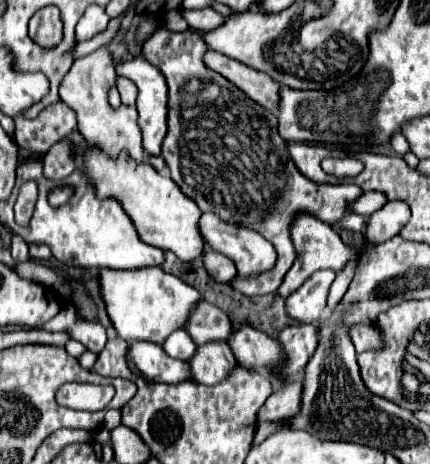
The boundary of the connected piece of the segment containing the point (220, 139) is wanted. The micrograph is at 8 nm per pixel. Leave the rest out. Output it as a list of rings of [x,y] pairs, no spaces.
[[[161,27],[161,29],[159,29],[159,35],[153,35],[153,37],[147,41],[147,47],[143,47],[143,51],[141,51],[141,55],[143,55],[151,65],[155,65],[155,67],[159,67],[159,69],[163,71],[163,75],[165,75],[165,79],[167,79],[167,85],[169,85],[169,131],[167,131],[167,137],[165,137],[165,141],[163,141],[163,151],[161,151],[161,155],[163,155],[163,159],[165,159],[169,171],[171,171],[171,179],[181,187],[181,191],[183,191],[187,197],[195,199],[195,203],[199,203],[199,207],[213,207],[213,211],[215,211],[217,215],[231,215],[231,221],[237,221],[239,225],[249,227],[249,229],[261,233],[267,241],[271,241],[271,243],[275,245],[279,257],[277,257],[275,267],[273,267],[271,271],[267,271],[267,275],[255,275],[255,277],[251,277],[251,279],[235,279],[235,281],[233,281],[233,287],[235,287],[237,291],[241,291],[243,295],[247,295],[247,297],[275,293],[275,291],[279,289],[279,285],[281,285],[285,273],[291,269],[291,265],[293,265],[293,261],[295,261],[295,247],[293,247],[293,241],[291,241],[291,235],[289,235],[289,229],[291,229],[293,219],[295,219],[299,213],[310,213],[317,219],[327,222],[328,225],[332,226],[343,217],[352,213],[350,210],[351,203],[363,195],[363,189],[357,187],[357,185],[353,185],[353,183],[349,183],[349,185],[327,185],[327,183],[315,183],[315,181],[307,179],[307,177],[295,167],[293,159],[289,157],[287,141],[281,139],[281,135],[277,133],[277,117],[275,117],[275,113],[263,109],[259,103],[251,101],[239,87],[235,87],[235,85],[233,85],[231,81],[227,81],[223,75],[211,71],[211,69],[203,63],[203,55],[205,55],[207,51],[209,51],[207,43],[203,41],[203,37],[201,37],[193,27],[189,27],[187,31],[181,31],[181,33],[175,33],[175,31],[169,31],[169,29],[163,29],[163,27]]]

